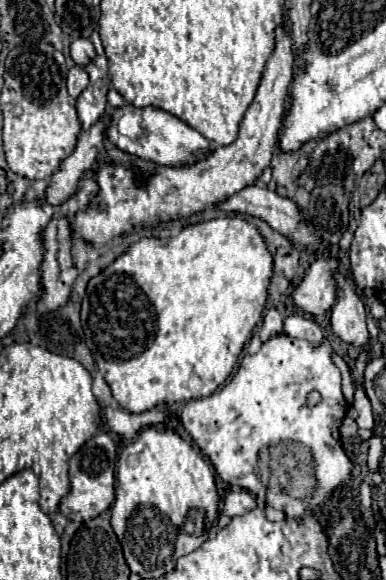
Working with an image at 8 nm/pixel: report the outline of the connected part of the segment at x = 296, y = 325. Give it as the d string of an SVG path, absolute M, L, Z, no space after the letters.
M292 314L284 320L284 334L292 336L292 338L304 338L312 344L322 342L322 330L318 328L318 324L312 318L298 316L298 314Z

